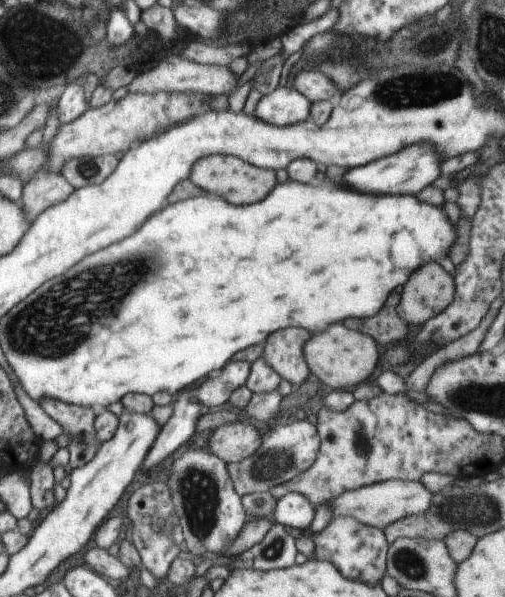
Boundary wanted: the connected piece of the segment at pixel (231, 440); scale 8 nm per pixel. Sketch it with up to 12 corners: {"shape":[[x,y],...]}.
{"shape":[[234,421],[213,430],[210,452],[226,464],[252,456],[262,436]]}

